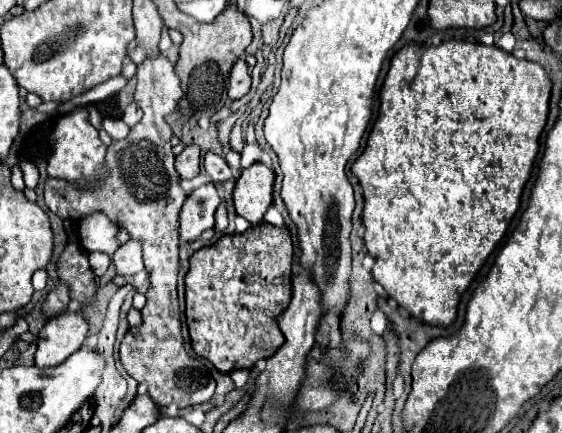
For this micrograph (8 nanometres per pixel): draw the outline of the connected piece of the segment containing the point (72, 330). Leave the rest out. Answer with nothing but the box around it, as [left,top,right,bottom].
[34,312,88,368]

